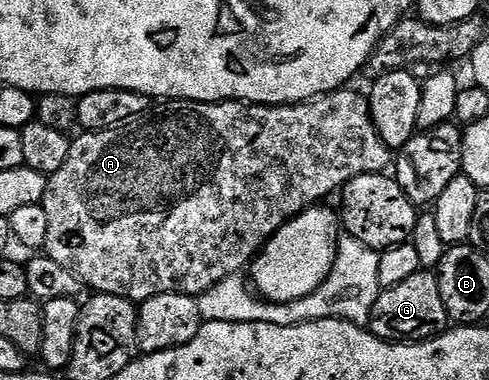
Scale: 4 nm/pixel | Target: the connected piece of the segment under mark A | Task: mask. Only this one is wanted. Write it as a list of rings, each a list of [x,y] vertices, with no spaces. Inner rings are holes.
[[[343,86],[337,92],[315,96],[313,100],[304,100],[301,104],[248,104],[241,100],[199,104],[193,100],[172,100],[163,103],[159,107],[162,109],[149,118],[139,118],[117,128],[75,135],[68,150],[68,162],[64,162],[64,166],[60,166],[60,170],[56,170],[56,174],[49,176],[46,182],[46,193],[41,202],[44,214],[48,214],[45,255],[50,256],[52,262],[60,262],[64,270],[72,270],[72,274],[76,274],[87,289],[94,288],[90,290],[98,294],[112,294],[135,302],[169,292],[195,298],[201,296],[224,278],[239,275],[293,216],[299,216],[306,208],[321,205],[325,196],[332,195],[334,191],[335,195],[346,187],[349,180],[360,178],[360,174],[385,173],[391,167],[392,150],[384,138],[380,138],[372,122],[370,101],[363,93],[361,96],[352,89]]]

